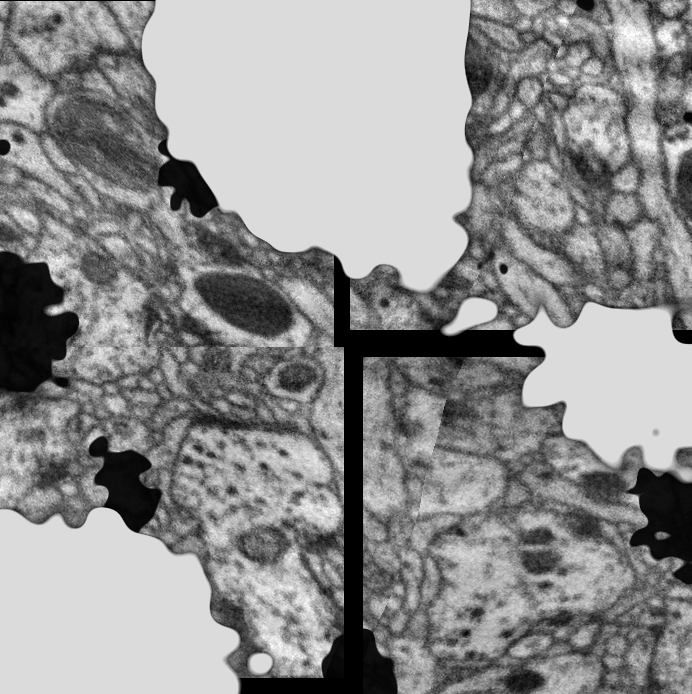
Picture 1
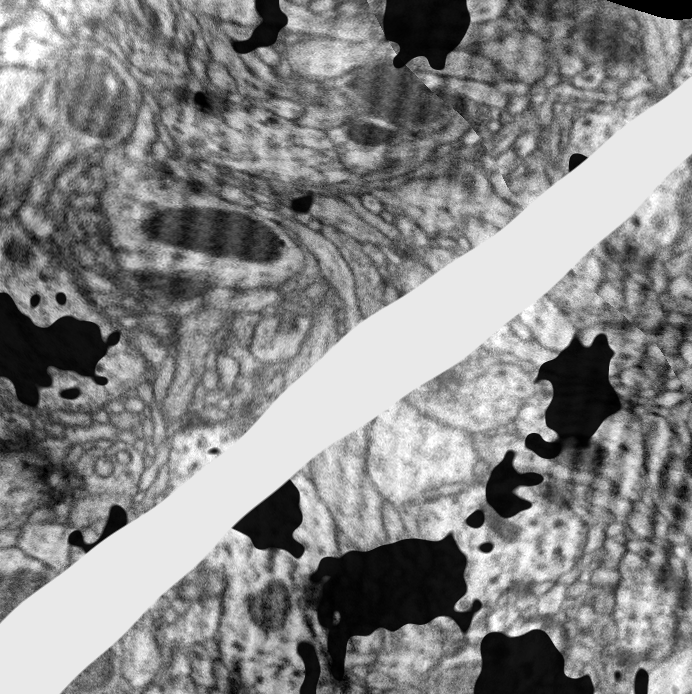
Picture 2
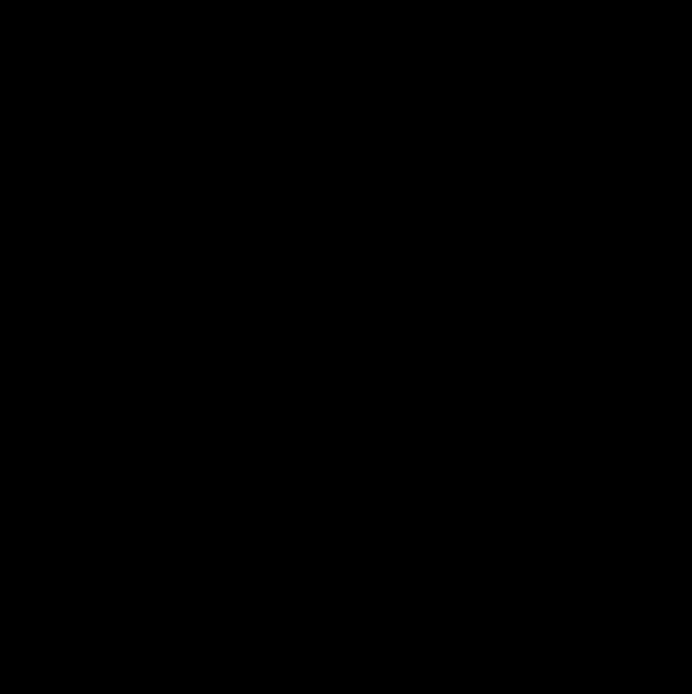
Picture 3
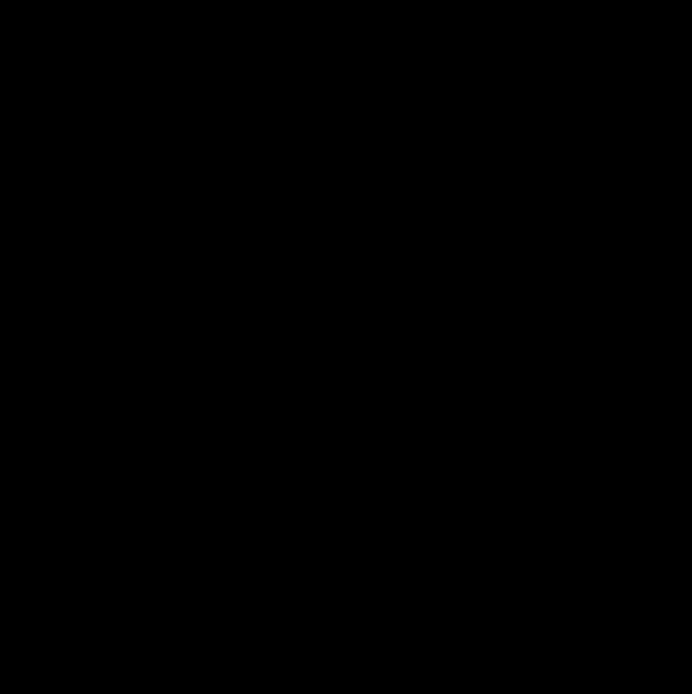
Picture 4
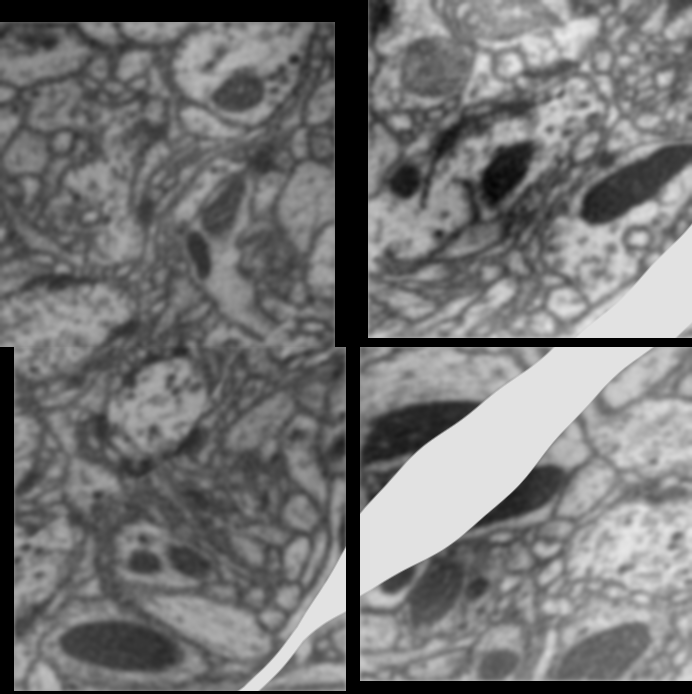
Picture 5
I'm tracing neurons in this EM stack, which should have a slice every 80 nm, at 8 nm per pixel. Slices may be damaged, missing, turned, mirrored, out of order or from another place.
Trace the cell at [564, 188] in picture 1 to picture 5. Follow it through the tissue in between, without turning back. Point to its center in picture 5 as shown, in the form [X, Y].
[589, 482]

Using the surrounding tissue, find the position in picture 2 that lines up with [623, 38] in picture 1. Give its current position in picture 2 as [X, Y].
[653, 51]

